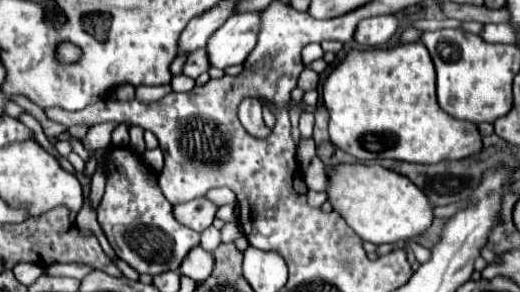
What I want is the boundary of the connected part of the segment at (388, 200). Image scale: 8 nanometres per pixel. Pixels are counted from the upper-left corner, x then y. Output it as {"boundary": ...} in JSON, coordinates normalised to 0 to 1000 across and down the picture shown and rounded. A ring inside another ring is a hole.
{"boundary":[[[660,558],[629,579],[633,640],[629,682],[644,723],[667,757],[667,771],[702,825],[721,839],[763,832],[767,818],[790,818],[813,805],[833,757],[833,709],[802,634],[779,599],[767,599],[733,565]]]}

